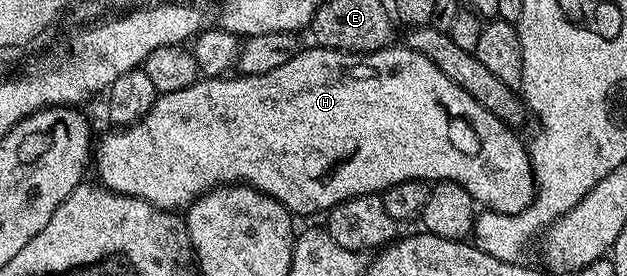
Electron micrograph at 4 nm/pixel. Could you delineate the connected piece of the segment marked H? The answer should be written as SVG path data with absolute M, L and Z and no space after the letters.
M390 46L374 52L340 52L338 48L312 47L302 47L295 54L295 58L291 58L291 62L286 62L283 66L279 66L279 70L271 70L267 74L254 76L233 74L228 78L198 78L191 86L187 86L187 90L160 93L146 116L131 125L118 127L113 130L117 132L109 132L102 140L100 137L96 141L95 168L97 164L98 176L96 179L113 192L143 198L155 206L170 210L188 209L189 205L195 203L212 188L231 184L248 184L250 188L256 188L264 196L275 198L297 218L313 216L321 211L324 213L337 204L342 204L344 200L350 200L356 196L380 194L385 189L408 180L426 182L450 180L463 186L463 190L467 190L467 194L471 194L473 201L482 209L502 212L508 216L519 214L533 205L537 183L533 177L533 167L529 161L526 141L524 139L521 141L513 133L516 131L510 125L495 118L491 110L479 106L479 102L475 102L475 98L471 98L467 90L455 86L455 82L451 82L451 78L447 78L447 74L443 74L443 70L439 70L439 66L431 62L431 58L423 58L423 54L411 50L408 46L400 46L401 48Z

